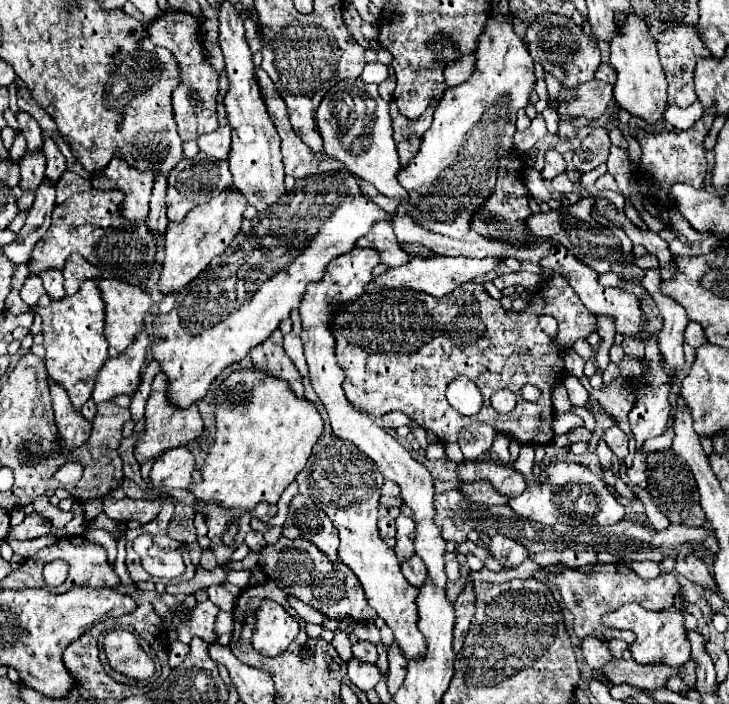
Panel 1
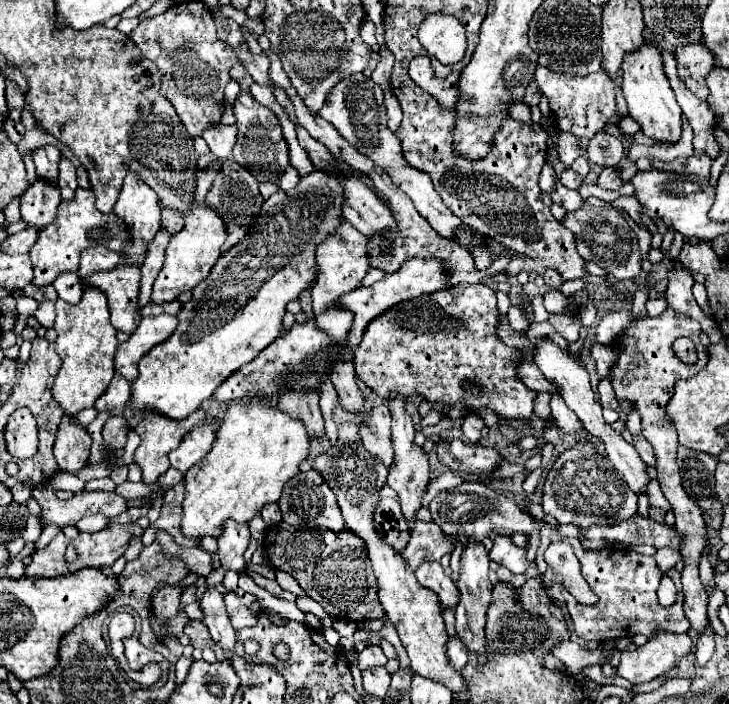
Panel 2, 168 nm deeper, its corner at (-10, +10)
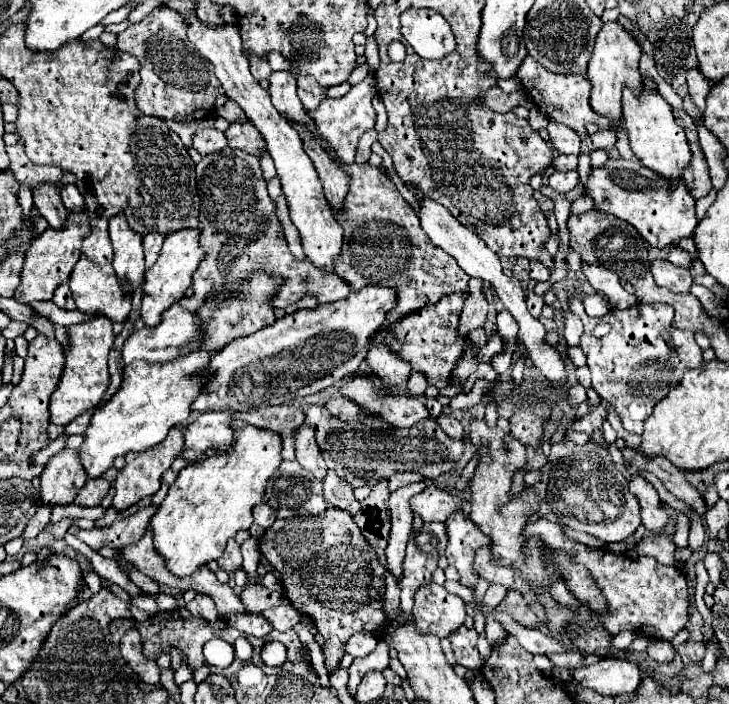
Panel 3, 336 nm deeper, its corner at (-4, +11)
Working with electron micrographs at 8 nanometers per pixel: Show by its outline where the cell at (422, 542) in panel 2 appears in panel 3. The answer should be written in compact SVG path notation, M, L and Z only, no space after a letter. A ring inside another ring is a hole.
M426 522L420 532L412 534L406 548L404 574L400 580L402 614L396 618L397 625L412 617L414 592L420 588L420 584L432 580L432 572L438 568L438 558L446 552L446 544L446 526L440 522Z

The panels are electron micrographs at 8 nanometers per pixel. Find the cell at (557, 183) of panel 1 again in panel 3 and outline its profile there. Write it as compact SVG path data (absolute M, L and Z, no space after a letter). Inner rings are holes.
M572 170L572 172L554 172L554 174L548 178L548 182L550 182L550 188L552 188L554 192L566 194L566 192L570 192L580 180L578 180L578 172Z

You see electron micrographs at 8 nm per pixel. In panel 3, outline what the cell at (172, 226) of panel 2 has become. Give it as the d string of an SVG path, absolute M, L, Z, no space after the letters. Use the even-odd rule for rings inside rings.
M148 232L148 234L144 236L144 252L146 252L146 268L150 268L150 266L152 266L154 262L156 262L156 258L158 258L158 254L160 254L160 250L162 250L164 238L166 238L166 234L162 236L162 232Z

